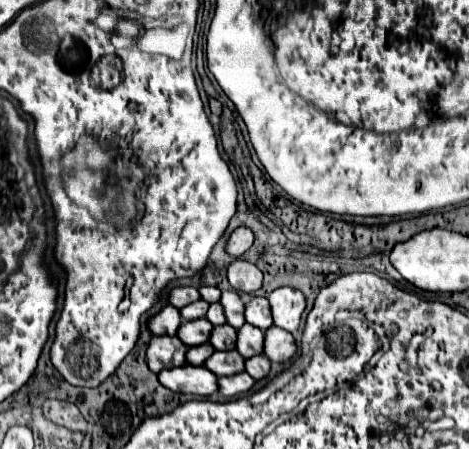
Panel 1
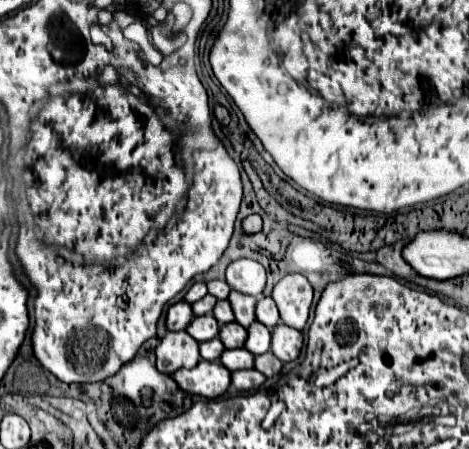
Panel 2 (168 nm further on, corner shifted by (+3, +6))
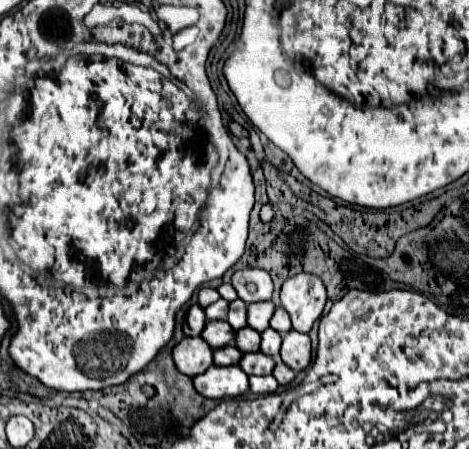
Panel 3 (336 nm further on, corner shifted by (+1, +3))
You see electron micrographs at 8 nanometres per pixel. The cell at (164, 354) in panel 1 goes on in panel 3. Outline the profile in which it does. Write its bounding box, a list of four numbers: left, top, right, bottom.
[172,337,214,377]

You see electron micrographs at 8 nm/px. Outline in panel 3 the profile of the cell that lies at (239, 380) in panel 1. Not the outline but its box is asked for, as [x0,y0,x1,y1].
[250,375,278,395]

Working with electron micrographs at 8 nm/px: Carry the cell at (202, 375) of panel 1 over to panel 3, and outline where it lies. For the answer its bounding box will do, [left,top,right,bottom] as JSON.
[194,367,248,399]

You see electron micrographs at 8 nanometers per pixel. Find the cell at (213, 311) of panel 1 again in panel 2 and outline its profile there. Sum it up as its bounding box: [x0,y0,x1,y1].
[214,300,234,324]

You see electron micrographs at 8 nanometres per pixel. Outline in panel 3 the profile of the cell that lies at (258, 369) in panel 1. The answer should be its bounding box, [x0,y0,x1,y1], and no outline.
[272,363,296,385]

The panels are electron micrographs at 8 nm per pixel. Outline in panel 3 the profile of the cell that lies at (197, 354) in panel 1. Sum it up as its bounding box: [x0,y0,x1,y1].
[214,345,242,365]

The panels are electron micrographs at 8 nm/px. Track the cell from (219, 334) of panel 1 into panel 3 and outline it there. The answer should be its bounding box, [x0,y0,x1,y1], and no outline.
[236,327,260,353]

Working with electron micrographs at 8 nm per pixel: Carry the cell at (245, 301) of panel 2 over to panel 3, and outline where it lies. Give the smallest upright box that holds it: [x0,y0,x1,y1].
[248,301,274,331]

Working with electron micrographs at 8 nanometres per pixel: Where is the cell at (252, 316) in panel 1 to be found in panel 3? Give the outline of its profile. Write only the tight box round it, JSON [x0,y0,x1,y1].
[270,307,292,335]

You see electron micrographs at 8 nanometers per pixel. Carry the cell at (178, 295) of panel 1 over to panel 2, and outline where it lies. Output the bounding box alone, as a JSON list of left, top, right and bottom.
[184,282,208,304]

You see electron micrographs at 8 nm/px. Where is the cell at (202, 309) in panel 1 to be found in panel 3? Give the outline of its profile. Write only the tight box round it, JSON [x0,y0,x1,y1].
[204,299,228,321]

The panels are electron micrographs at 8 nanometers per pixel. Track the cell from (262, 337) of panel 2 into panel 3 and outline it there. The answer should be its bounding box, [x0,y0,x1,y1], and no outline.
[260,327,282,357]

